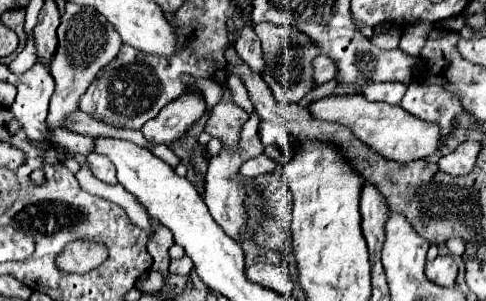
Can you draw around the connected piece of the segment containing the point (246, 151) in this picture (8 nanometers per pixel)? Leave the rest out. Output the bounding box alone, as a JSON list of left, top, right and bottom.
[204,113,264,241]

